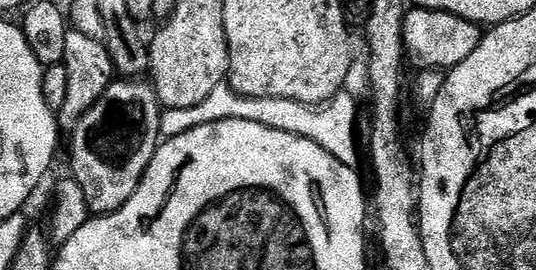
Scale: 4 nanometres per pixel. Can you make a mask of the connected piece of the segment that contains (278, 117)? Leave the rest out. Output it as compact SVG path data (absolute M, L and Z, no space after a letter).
M225 83L214 87L214 91L202 103L194 107L174 107L164 109L160 114L161 138L186 135L194 127L202 127L206 123L218 123L226 119L242 119L250 123L262 123L262 127L274 127L274 131L286 131L290 135L298 135L302 139L310 139L318 143L338 163L346 163L346 167L356 169L360 161L360 149L356 146L356 101L342 91L331 101L318 106L298 103L294 99L254 99L243 97L232 90L231 85Z

